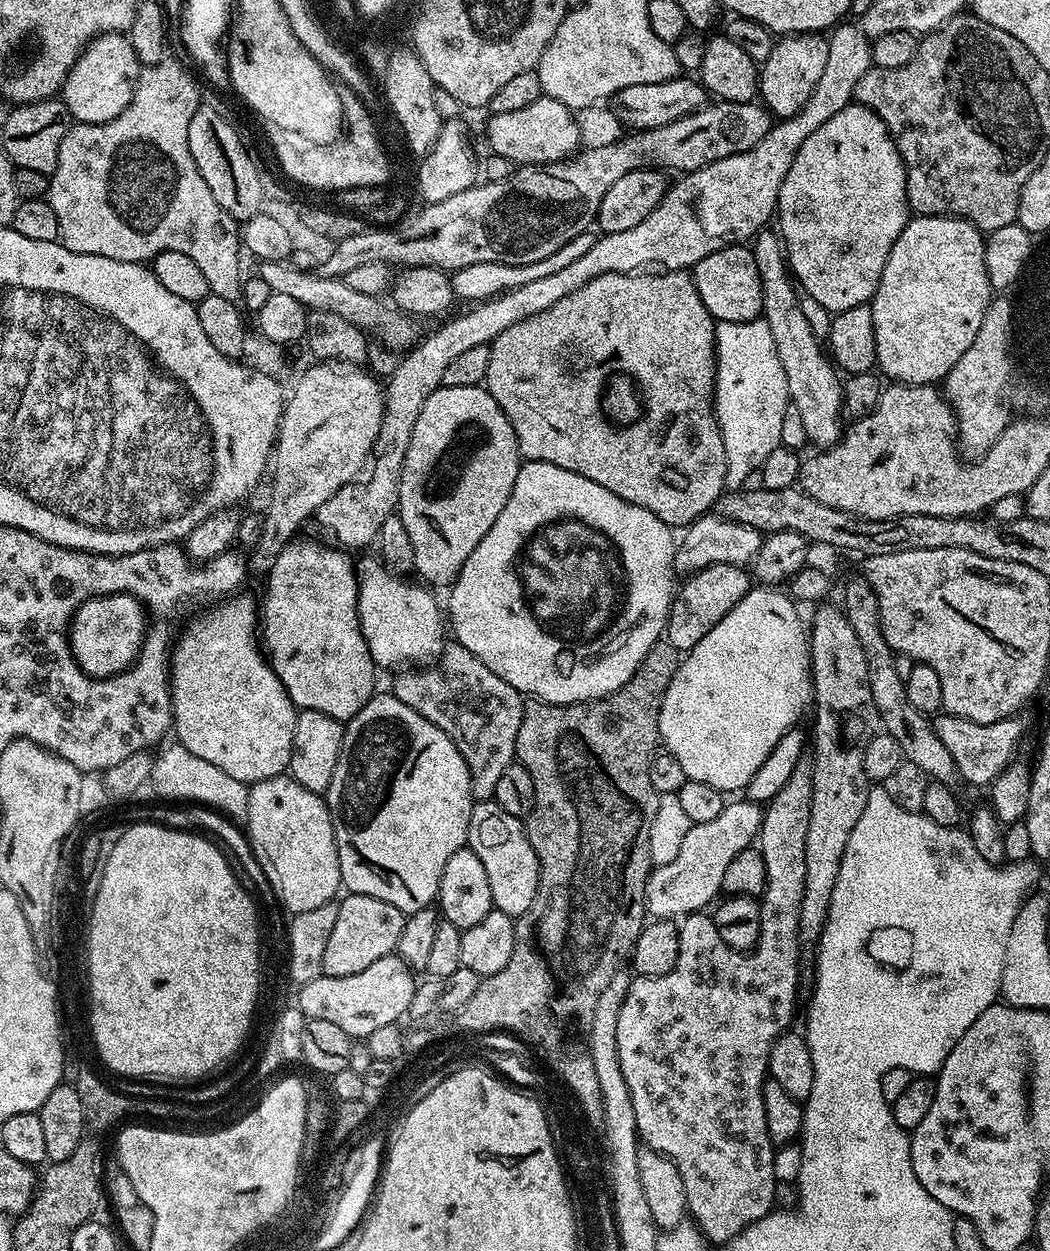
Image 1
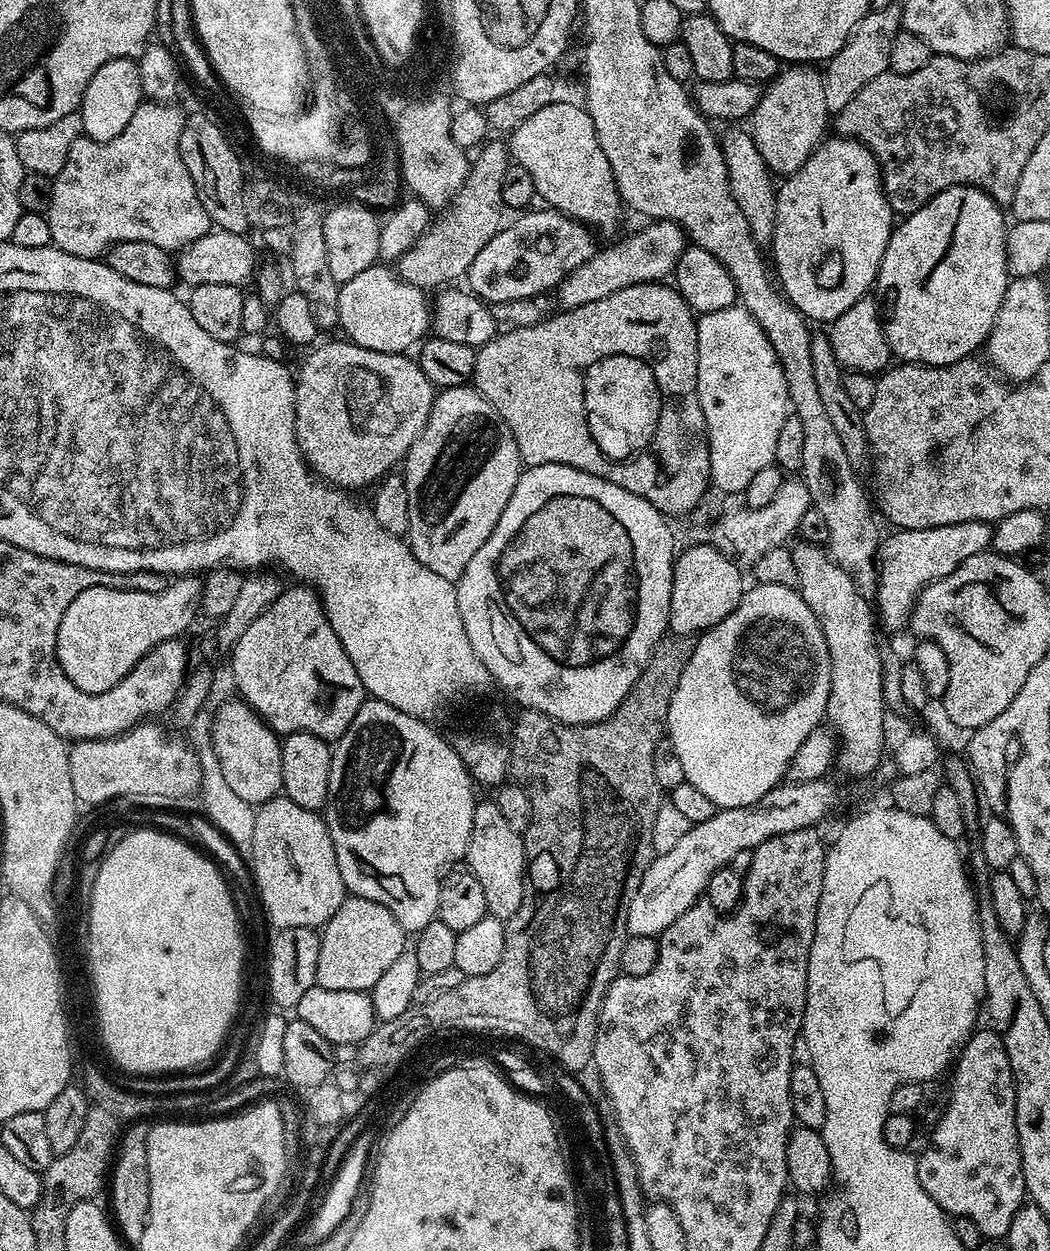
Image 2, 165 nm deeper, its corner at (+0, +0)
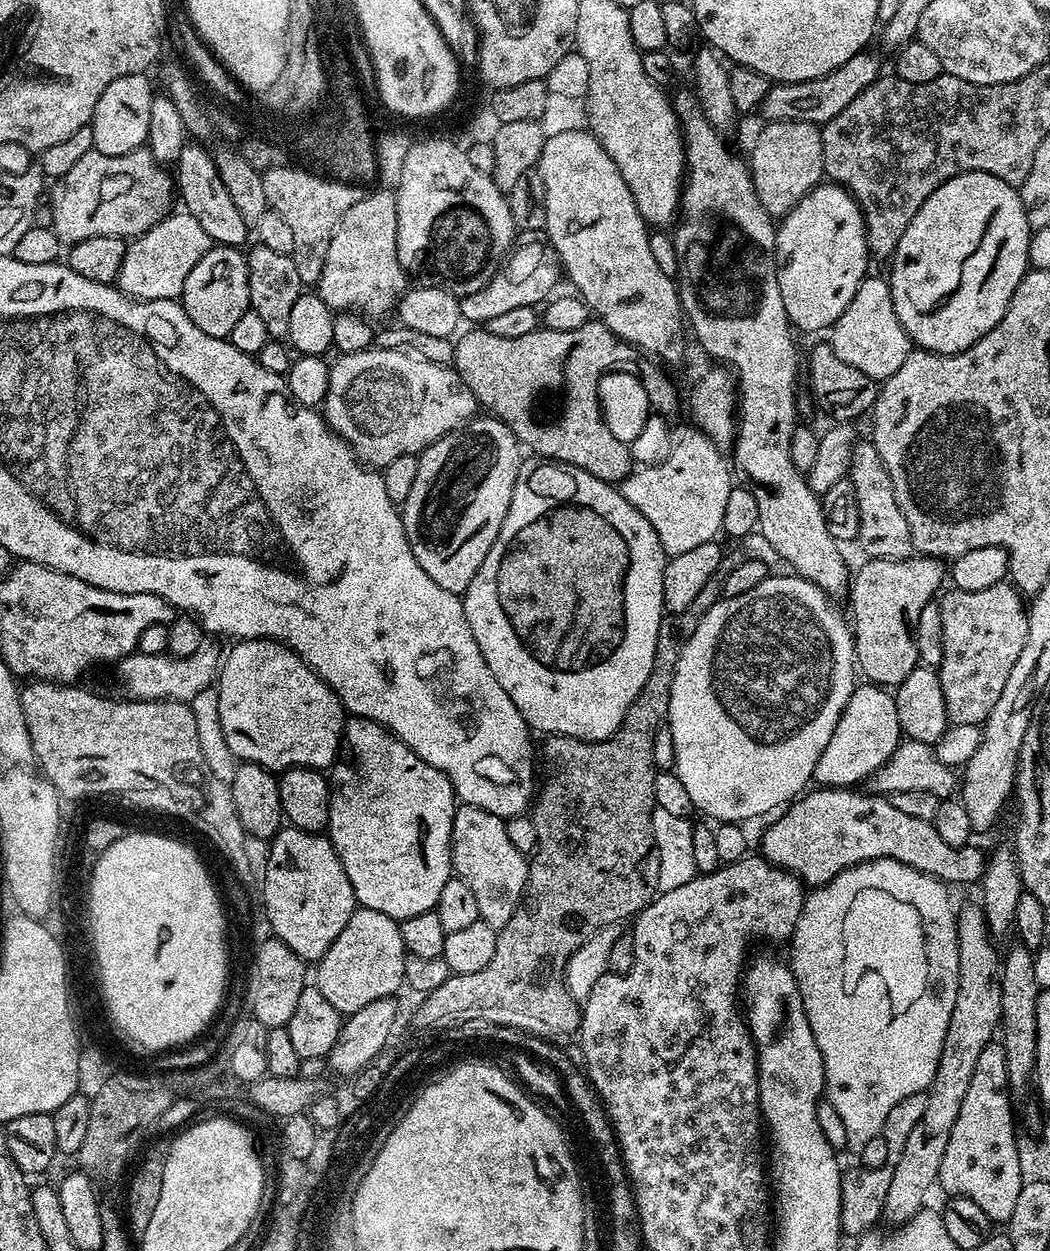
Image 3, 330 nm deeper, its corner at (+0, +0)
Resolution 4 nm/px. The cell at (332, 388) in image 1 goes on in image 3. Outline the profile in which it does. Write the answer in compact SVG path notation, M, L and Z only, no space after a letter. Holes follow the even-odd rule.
M369 346L361 352L346 352L328 369L328 393L322 405L322 415L365 465L383 470L394 458L419 457L438 438L468 423L477 415L476 396L462 382L455 367L426 362L419 356L399 348Z

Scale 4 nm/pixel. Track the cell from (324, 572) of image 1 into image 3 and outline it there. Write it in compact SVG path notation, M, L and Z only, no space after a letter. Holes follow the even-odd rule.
M261 638L259 640L243 640L232 648L232 653L226 656L226 663L222 668L222 675L218 680L218 691L220 693L220 708L221 717L227 733L233 734L237 732L240 736L245 736L250 743L256 748L240 748L235 749L235 759L240 762L247 762L250 764L261 764L263 768L269 770L287 769L289 766L298 768L315 768L317 770L328 770L328 767L336 760L336 755L341 755L342 741L346 736L346 707L345 701L338 695L336 688L324 679L314 668L311 667L293 648L288 647L287 644L274 640L271 638Z

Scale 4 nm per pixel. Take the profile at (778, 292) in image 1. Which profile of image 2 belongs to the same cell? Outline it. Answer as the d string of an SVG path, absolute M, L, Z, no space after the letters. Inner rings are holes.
M732 126L725 136L719 137L718 143L720 152L726 162L728 171L728 185L732 191L734 202L738 202L738 207L742 210L743 217L746 218L747 225L753 238L760 246L767 245L772 239L776 229L776 193L777 185L772 185L773 173L769 172L764 165L762 154L758 154L758 146L754 142L751 131L744 126Z

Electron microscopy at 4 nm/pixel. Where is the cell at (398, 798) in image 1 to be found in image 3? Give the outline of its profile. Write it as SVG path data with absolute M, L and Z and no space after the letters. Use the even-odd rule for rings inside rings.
M352 718L346 724L346 756L348 752L348 765L340 772L340 785L335 785L332 793L332 806L330 818L328 819L327 835L330 837L336 853L340 855L342 866L350 878L350 886L356 895L357 905L370 910L382 910L382 914L392 916L396 921L402 921L416 914L430 912L435 909L438 898L442 894L442 886L446 886L448 880L453 879L454 869L452 867L452 847L454 841L454 829L456 826L456 814L458 811L458 795L452 785L452 779L442 768L435 768L424 760L423 757L402 741L384 725L365 720L363 718Z

